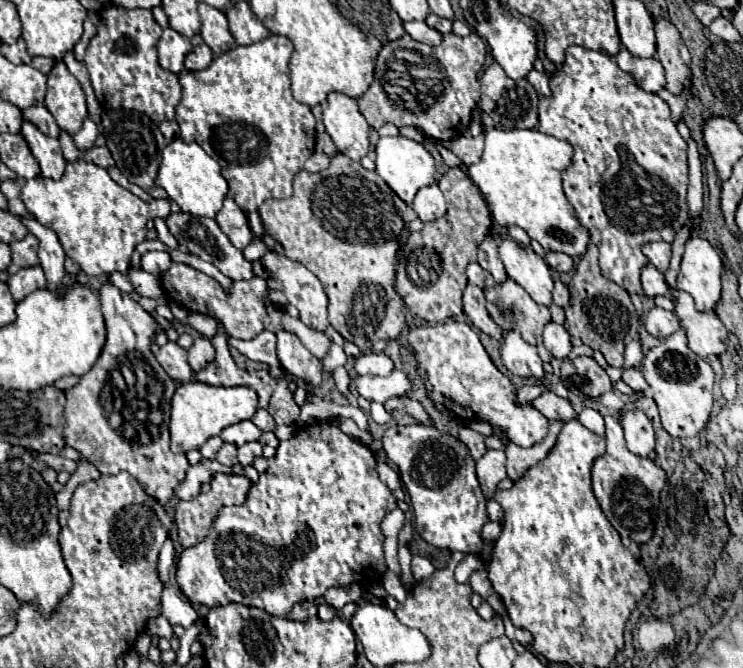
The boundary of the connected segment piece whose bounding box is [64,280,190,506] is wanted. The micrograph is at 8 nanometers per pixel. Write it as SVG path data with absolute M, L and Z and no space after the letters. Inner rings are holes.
M110 280L102 284L98 290L102 314L106 322L106 344L92 366L88 374L80 378L80 382L66 392L66 428L64 428L64 440L66 446L80 452L80 458L94 464L100 474L112 476L116 472L128 472L134 476L144 492L152 498L156 498L162 506L168 504L168 500L174 496L176 484L180 484L186 476L186 470L190 468L190 462L186 456L178 456L170 450L170 400L176 390L176 382L162 370L158 360L154 358L150 346L152 336L156 332L156 320L152 314L148 314L128 292L122 292Z

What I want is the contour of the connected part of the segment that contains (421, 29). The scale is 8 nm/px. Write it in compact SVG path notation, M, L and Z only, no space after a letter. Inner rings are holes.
M408 22L408 24L404 24L404 30L410 38L424 42L424 44L430 44L430 46L438 46L442 40L442 34L432 30L426 22Z

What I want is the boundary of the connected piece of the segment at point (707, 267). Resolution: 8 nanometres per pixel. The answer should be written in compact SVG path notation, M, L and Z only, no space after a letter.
M700 236L688 238L676 284L694 298L698 310L710 312L720 300L720 272L722 260L710 242Z

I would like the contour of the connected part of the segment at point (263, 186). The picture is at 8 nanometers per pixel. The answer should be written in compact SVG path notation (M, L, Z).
M272 34L256 44L234 46L226 54L216 56L206 70L186 70L178 76L182 86L182 98L176 106L180 138L184 142L198 142L220 164L222 176L230 186L228 196L246 212L256 210L268 198L292 196L292 180L314 152L314 116L306 104L292 98L290 78L286 74L292 50L294 46L288 38Z

